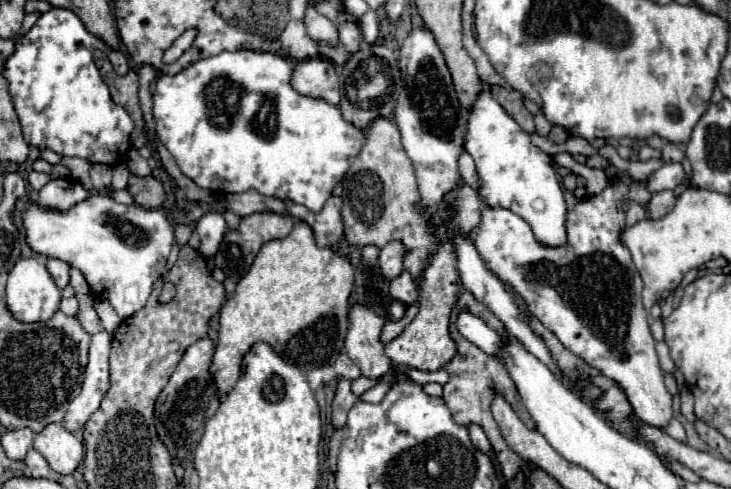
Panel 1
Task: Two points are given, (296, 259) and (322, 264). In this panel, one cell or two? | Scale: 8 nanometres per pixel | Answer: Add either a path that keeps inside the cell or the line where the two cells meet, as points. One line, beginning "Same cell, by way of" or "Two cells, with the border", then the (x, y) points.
Same cell, by way of (309, 263)

